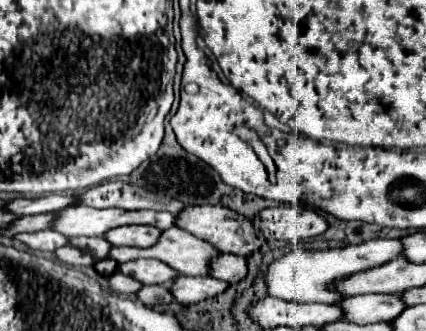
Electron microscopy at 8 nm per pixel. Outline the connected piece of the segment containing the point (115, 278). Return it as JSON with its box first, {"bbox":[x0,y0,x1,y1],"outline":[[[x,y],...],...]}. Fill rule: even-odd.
{"bbox":[108,272,142,294],"outline":[[[114,272],[108,280],[110,280],[110,288],[118,294],[136,294],[142,288],[142,284],[136,278],[124,276],[120,272]]]}

